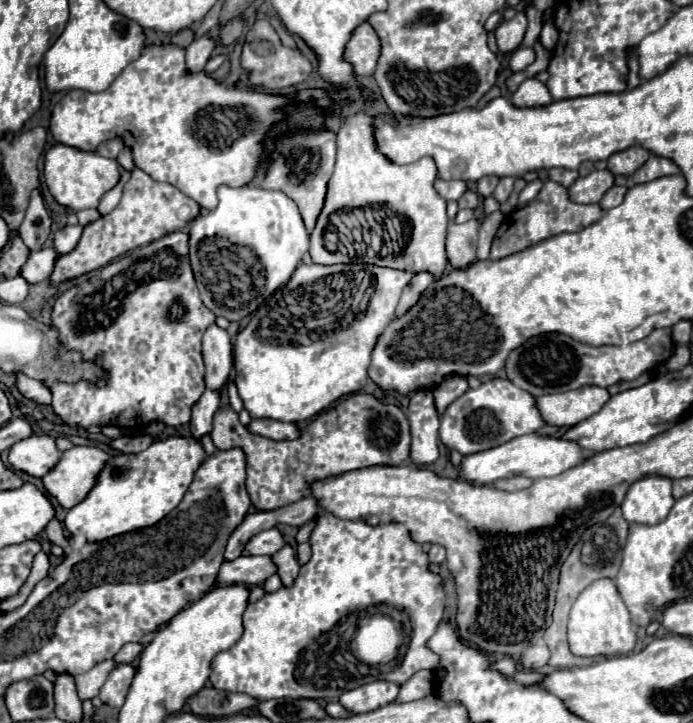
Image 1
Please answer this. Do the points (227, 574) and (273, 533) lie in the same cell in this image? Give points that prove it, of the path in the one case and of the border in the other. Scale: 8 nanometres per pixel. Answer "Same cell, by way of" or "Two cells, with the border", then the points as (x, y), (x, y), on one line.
Two cells, with the border (242, 555), (271, 556)

